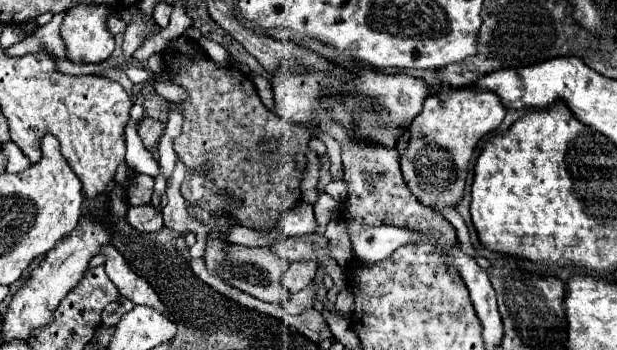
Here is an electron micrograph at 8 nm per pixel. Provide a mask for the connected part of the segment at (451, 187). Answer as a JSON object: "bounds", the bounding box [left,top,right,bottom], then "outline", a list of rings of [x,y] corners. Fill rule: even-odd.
{"bounds":[400,88,506,208],"outline":[[[448,88],[426,98],[422,112],[412,122],[412,138],[406,152],[400,158],[402,176],[410,192],[430,208],[456,206],[462,198],[468,162],[478,140],[496,130],[506,116],[506,106],[498,102],[498,96],[488,90]]]}

